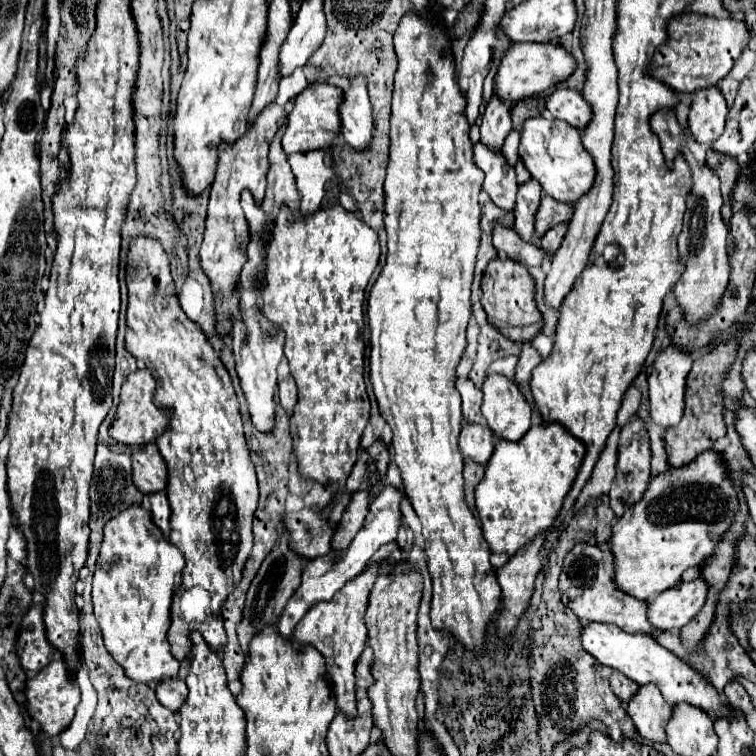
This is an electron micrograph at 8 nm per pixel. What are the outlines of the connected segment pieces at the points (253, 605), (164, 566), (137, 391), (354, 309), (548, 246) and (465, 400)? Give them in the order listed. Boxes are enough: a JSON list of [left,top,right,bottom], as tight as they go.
[[236,535,302,657],[92,507,186,713],[108,369,168,447],[262,201,380,493],[540,223,568,255],[456,377,482,423]]

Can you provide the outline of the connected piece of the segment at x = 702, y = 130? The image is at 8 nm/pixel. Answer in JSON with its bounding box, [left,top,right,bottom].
[688,87,726,145]

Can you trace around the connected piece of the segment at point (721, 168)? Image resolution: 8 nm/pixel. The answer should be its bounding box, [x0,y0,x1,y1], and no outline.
[706,147,738,223]

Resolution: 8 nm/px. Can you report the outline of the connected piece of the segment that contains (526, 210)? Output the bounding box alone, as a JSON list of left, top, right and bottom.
[514,179,542,243]

